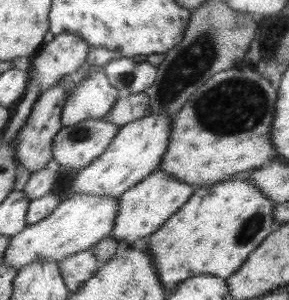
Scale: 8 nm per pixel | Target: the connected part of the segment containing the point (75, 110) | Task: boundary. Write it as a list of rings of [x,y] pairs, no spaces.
[[[103,68],[91,70],[69,91],[61,111],[62,126],[70,127],[84,120],[104,117],[118,99],[118,90],[110,85]]]

